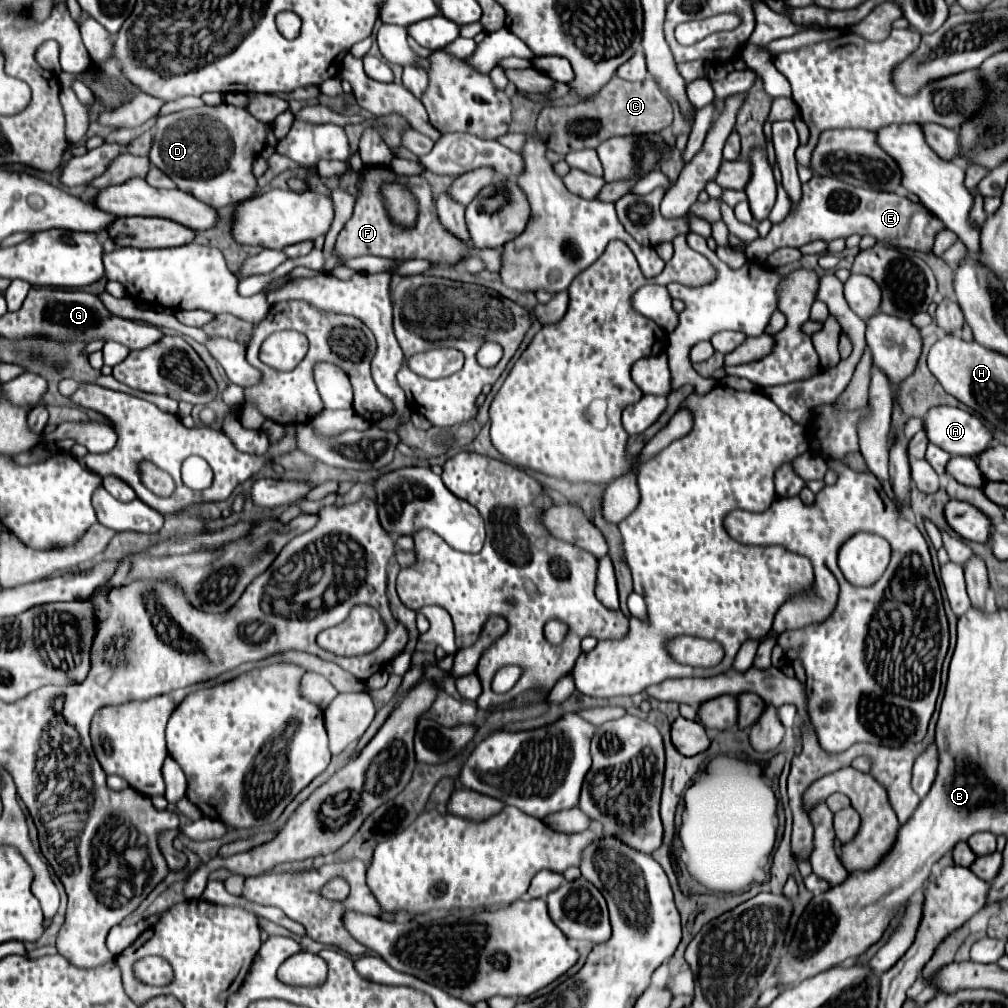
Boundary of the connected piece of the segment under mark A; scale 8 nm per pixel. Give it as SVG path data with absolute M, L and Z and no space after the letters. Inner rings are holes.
M950 406L930 408L924 418L924 432L930 444L952 456L978 456L992 440L976 416Z

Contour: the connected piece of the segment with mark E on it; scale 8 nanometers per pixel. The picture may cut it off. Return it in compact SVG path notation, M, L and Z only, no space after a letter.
M812 176L806 184L802 184L802 200L798 210L790 214L782 224L772 226L766 238L758 238L746 246L746 258L750 262L766 262L766 258L778 248L792 246L800 248L814 240L836 240L848 238L852 234L858 236L874 236L878 242L886 242L896 248L908 248L918 252L932 252L934 238L940 230L944 230L944 222L938 220L932 212L928 212L922 204L914 204L906 196L898 196L894 192L874 192L866 188L858 188L846 184L836 178Z

